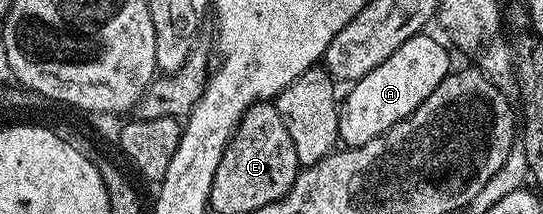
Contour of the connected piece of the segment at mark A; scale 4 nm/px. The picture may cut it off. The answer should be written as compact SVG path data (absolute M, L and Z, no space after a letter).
M425 31L406 39L406 43L402 43L386 63L374 67L370 75L349 88L352 90L348 98L342 101L339 135L339 140L347 148L362 147L362 143L370 143L370 139L380 137L387 129L406 119L424 102L426 95L448 77L453 68L453 54L443 40L435 41L430 34Z

